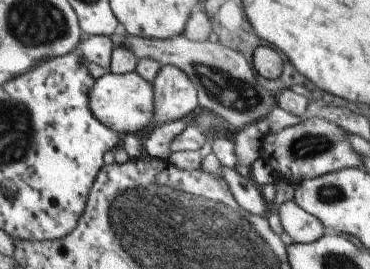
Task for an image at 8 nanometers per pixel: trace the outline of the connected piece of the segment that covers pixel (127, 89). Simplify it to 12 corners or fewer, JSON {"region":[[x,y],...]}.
{"region":[[110,71],[92,111],[118,133],[155,126],[155,85]]}

